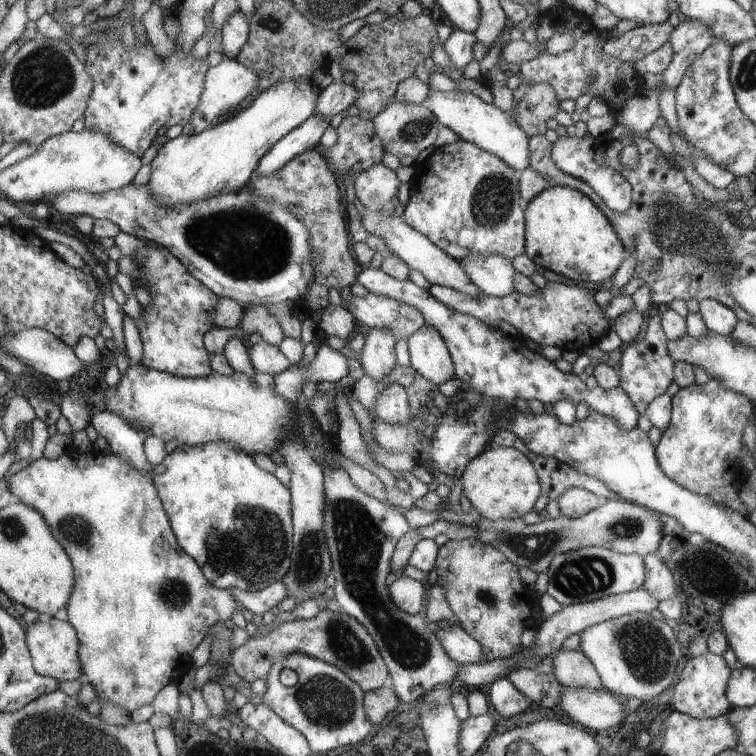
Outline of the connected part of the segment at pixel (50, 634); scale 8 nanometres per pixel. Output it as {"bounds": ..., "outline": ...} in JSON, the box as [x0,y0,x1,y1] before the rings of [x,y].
{"bounds":[26,616,84,681],"outline":[[[42,616],[40,620],[30,624],[29,630],[26,631],[26,640],[29,641],[33,667],[41,676],[55,678],[57,681],[82,679],[84,676],[80,657],[80,637],[77,635],[77,629],[69,621]]]}

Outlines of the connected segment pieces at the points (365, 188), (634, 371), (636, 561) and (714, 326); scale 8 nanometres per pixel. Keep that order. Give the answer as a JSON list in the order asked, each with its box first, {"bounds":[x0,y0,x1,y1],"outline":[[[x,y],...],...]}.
[{"bounds":[353,164,400,211],"outline":[[[376,164],[362,172],[353,182],[356,198],[367,209],[384,211],[392,198],[398,194],[400,181],[396,171]]]},{"bounds":[619,312,674,416],"outline":[[[654,312],[654,316],[648,320],[644,339],[639,339],[638,343],[628,344],[619,355],[620,360],[620,388],[628,394],[632,404],[636,406],[639,416],[645,414],[649,404],[657,396],[664,394],[668,390],[671,382],[674,380],[673,356],[669,352],[668,337],[662,328],[661,312]]]},{"bounds":[545,546,647,606],"outline":[[[589,546],[558,554],[545,570],[549,584],[546,593],[562,606],[589,603],[610,595],[624,594],[642,588],[647,579],[645,558],[636,553],[623,555],[613,549]]]},{"bounds":[699,299,739,334],"outline":[[[714,299],[699,301],[699,313],[709,332],[713,334],[731,334],[739,321],[736,314]]]}]

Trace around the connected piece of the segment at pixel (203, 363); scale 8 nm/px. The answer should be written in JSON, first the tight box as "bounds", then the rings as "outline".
{"bounds":[114,231,221,378],"outline":[[[120,231],[114,237],[122,258],[130,256],[140,266],[144,276],[141,286],[152,297],[152,303],[143,307],[141,317],[134,319],[143,346],[142,364],[148,368],[168,372],[178,377],[204,378],[213,370],[210,353],[204,347],[204,336],[212,329],[221,298],[207,285],[194,277],[188,268],[166,248],[156,242]]]}

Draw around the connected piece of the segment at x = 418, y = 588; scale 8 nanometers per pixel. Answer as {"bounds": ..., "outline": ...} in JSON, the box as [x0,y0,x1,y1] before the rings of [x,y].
{"bounds":[389,574,426,616],"outline":[[[402,574],[389,585],[390,596],[393,597],[394,604],[404,610],[404,612],[410,613],[410,616],[422,615],[426,588],[421,581],[411,579]]]}

